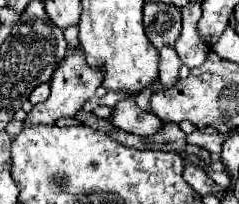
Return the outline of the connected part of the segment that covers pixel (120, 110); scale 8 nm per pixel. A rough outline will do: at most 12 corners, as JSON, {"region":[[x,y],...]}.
{"region":[[133,98],[119,100],[107,120],[119,130],[151,136],[161,130],[155,114]]}

